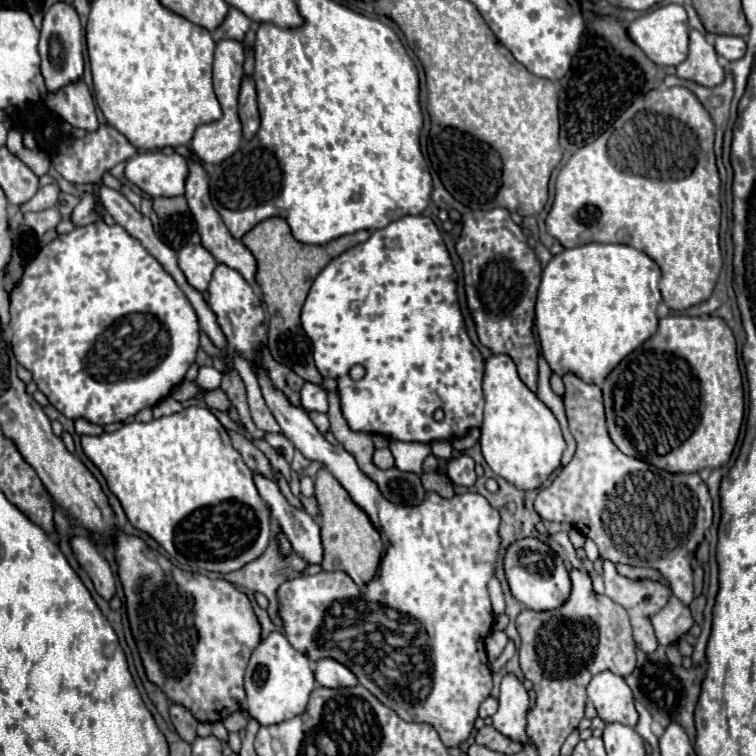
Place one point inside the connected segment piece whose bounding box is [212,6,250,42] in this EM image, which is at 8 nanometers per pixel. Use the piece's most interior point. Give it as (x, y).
(236, 25)

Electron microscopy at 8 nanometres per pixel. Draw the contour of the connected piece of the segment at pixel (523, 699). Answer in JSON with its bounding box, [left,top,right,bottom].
[492,674,528,744]

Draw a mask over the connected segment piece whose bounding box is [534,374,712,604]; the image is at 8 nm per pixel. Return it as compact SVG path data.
M564 374L562 378L566 384L564 392L566 416L570 422L570 432L578 442L578 448L572 462L556 476L556 480L548 488L544 488L538 494L534 502L538 516L542 520L570 524L572 528L580 530L586 538L590 538L598 546L602 560L610 560L614 564L620 562L628 566L656 568L670 582L672 594L680 598L684 604L690 604L694 598L690 584L692 582L690 560L694 558L694 552L702 542L704 532L712 524L712 500L706 484L698 474L670 474L666 470L658 470L654 466L648 466L646 462L622 454L614 446L606 430L602 390L594 384L582 382L574 374Z

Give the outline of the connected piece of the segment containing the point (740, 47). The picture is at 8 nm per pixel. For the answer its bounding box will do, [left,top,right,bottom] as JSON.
[714,36,746,60]

